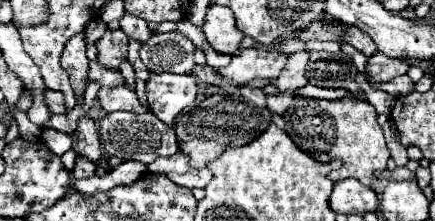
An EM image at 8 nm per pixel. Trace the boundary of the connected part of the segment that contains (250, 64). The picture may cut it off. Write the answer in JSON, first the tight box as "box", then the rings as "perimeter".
{"box":[215,49,287,83],"perimeter":[[[241,49],[239,55],[233,55],[233,61],[227,67],[215,69],[225,79],[233,83],[247,83],[255,77],[275,77],[285,67],[287,55],[279,49]]]}

